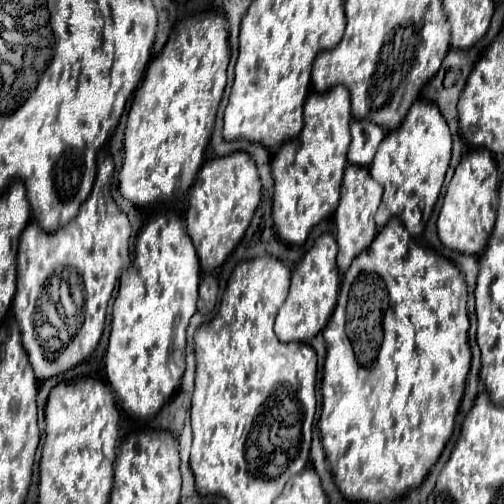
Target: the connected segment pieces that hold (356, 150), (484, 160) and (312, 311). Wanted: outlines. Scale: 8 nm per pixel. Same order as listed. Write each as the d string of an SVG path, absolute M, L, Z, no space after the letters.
M353 120L351 122L351 146L347 152L349 164L369 166L375 158L379 142L385 138L385 130L373 122Z
M471 150L469 154L465 154L447 186L443 206L437 218L437 234L443 246L471 256L479 256L483 252L495 226L497 196L499 196L497 190L499 190L499 174L491 152Z
M323 234L315 240L311 250L299 260L291 274L291 288L287 294L287 300L279 308L277 320L275 320L275 334L281 342L305 342L309 344L327 324L327 318L331 318L331 310L335 308L337 296L339 296L339 270L335 264L337 256L337 242L333 234Z

